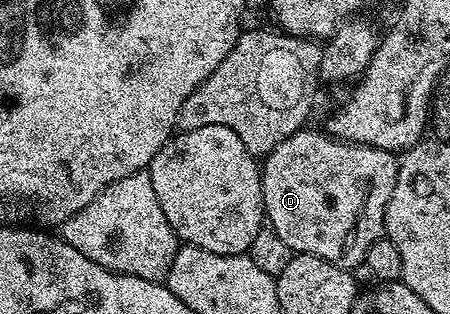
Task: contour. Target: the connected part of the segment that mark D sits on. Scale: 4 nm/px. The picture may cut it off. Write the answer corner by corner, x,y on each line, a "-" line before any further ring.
302,129
293,135
288,135
283,141
279,141
279,145
275,145
275,149
271,149
260,164
261,192
263,193
263,205
265,206
265,219
268,226
272,227
275,233
279,233
279,238
288,245
290,251
302,255
323,257
323,261
331,261
331,265
352,269
360,265
360,263
364,263
367,249
371,249
373,242
385,235
387,201
391,201
391,193
395,189
399,159
391,151
384,151
378,147
368,147
362,143
346,143
321,129
318,129
318,131
309,130

